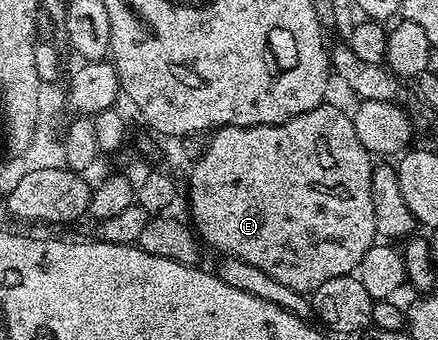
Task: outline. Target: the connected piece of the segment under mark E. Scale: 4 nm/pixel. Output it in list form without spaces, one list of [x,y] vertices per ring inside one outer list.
[[[332,103],[315,107],[287,123],[278,125],[228,125],[216,130],[208,138],[203,155],[198,161],[192,162],[193,170],[189,173],[189,213],[193,216],[192,228],[204,244],[206,241],[211,248],[218,249],[218,254],[238,257],[240,261],[251,263],[251,267],[259,267],[259,271],[271,275],[271,279],[283,283],[283,287],[291,287],[306,295],[312,294],[313,290],[319,287],[319,283],[327,283],[327,279],[350,276],[358,268],[368,249],[378,240],[375,207],[371,203],[371,175],[374,164],[374,158],[363,147],[363,143],[359,143],[359,135],[355,135],[352,116],[348,112],[336,109]]]

